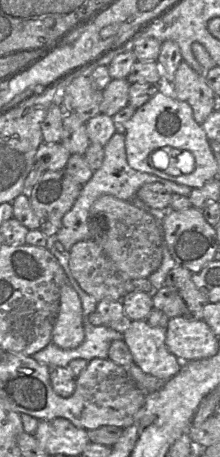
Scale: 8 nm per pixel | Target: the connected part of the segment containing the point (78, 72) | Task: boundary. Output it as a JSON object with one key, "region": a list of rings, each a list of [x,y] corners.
{"region":[[[89,62],[75,70],[72,79],[64,86],[61,108],[64,111],[75,113],[84,123],[100,113],[100,104],[103,96],[103,89],[99,89],[94,82],[92,68],[96,62]]]}

